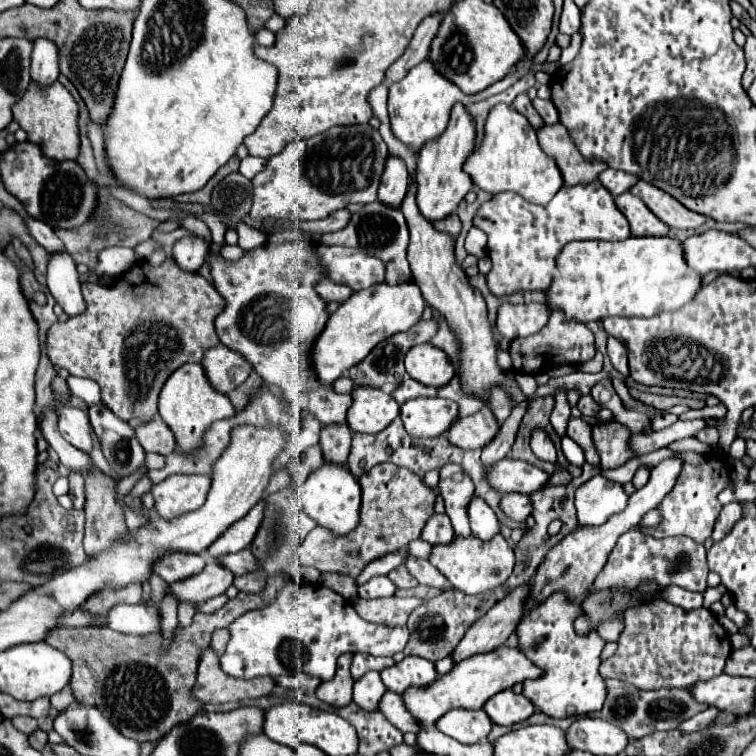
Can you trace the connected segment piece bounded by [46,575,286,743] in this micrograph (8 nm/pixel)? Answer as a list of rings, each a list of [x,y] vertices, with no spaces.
[[[272,575],[260,593],[238,593],[212,615],[196,613],[192,625],[176,627],[168,651],[162,651],[162,633],[136,637],[108,627],[58,629],[46,637],[46,643],[66,653],[72,661],[70,687],[76,703],[98,707],[122,735],[138,743],[160,741],[174,725],[192,719],[204,707],[194,699],[192,687],[196,683],[198,659],[202,657],[202,649],[210,645],[212,633],[228,627],[246,611],[270,605],[284,583],[284,575]]]

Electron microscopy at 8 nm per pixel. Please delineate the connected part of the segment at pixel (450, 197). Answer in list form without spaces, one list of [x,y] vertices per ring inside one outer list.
[[[456,105],[452,109],[450,121],[446,131],[426,147],[422,147],[418,155],[418,165],[416,165],[416,205],[420,213],[426,219],[440,221],[452,215],[458,207],[458,203],[464,199],[464,195],[472,189],[470,175],[462,171],[462,165],[466,157],[474,151],[474,141],[476,141],[476,131],[474,131],[474,121],[468,115],[466,107]]]

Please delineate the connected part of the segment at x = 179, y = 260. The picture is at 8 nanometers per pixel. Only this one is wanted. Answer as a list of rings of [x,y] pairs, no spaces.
[[[190,235],[190,237],[178,239],[174,243],[174,249],[172,249],[174,261],[182,271],[196,273],[202,267],[204,259],[206,259],[208,247],[210,247],[210,243],[206,239],[202,239],[202,237],[192,237]]]

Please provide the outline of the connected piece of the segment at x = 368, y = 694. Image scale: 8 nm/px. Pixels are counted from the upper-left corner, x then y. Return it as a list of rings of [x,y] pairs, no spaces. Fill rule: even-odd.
[[[376,671],[366,673],[362,679],[354,683],[354,703],[364,711],[378,711],[378,703],[384,693],[386,687],[380,679],[380,673]]]

